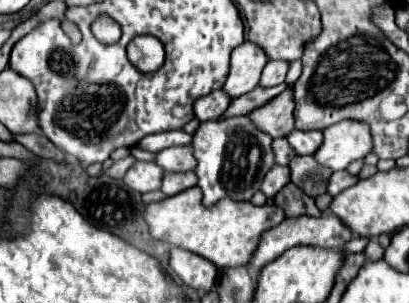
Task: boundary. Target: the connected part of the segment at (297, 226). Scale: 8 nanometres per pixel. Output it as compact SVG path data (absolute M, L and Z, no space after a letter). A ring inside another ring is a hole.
M323 214L319 218L311 218L311 216L285 218L279 226L275 226L263 234L263 238L261 238L261 242L253 254L251 266L261 270L265 264L273 262L285 250L289 250L297 244L311 244L311 246L323 246L323 248L343 248L351 238L353 238L351 230L347 230L347 226L343 226L343 222L339 222L339 218L335 218L335 214Z

